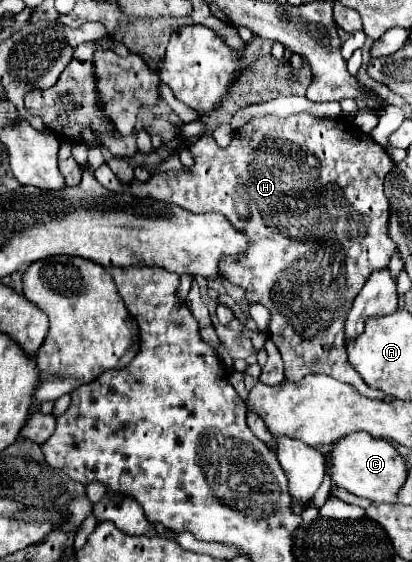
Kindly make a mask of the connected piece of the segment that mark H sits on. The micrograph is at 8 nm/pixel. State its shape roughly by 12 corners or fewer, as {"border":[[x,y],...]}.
{"border":[[252,117],[226,149],[114,193],[222,213],[226,281],[288,381],[348,361],[344,319],[396,249],[386,149],[352,123]]}

